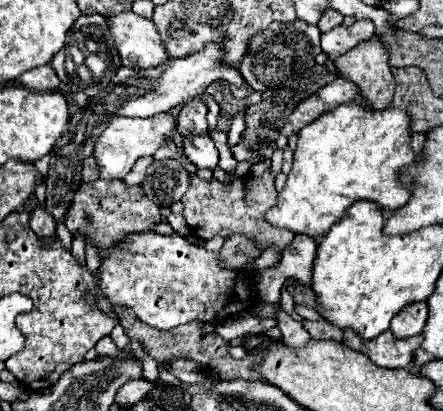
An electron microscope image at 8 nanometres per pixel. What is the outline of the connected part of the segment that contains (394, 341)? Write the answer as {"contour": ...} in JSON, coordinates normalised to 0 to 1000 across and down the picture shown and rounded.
{"contour":[[[876,808],[822,832],[831,871],[867,895],[916,895],[930,881],[935,852],[953,837],[953,813],[926,822],[889,822]]]}

